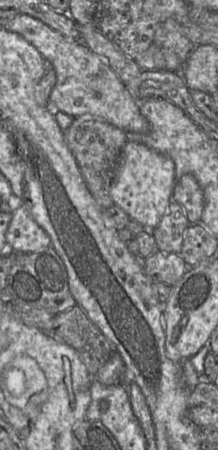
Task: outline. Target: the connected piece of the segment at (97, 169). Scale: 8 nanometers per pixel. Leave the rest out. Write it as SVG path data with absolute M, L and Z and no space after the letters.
M80 117L74 119L70 127L64 130L63 133L84 182L97 204L103 209L114 205L110 197L110 186L120 153L128 141L126 132L93 117Z

